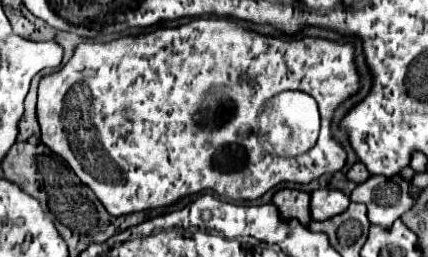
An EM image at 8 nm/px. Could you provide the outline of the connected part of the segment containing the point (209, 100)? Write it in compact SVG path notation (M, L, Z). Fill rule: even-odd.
M195 18L195 20L175 26L175 28L157 28L153 32L145 32L139 36L123 36L123 38L117 38L111 42L77 44L71 60L65 66L61 66L57 72L41 78L39 98L37 98L37 122L41 126L41 142L73 168L73 172L79 176L79 180L95 192L99 202L113 216L171 206L171 204L179 202L181 198L193 196L199 192L213 192L223 200L257 200L267 190L271 190L273 186L277 186L281 182L309 184L311 180L315 180L327 172L339 172L345 166L347 152L331 134L331 116L333 116L333 110L339 108L339 104L343 104L347 98L351 98L353 94L359 92L359 88L361 88L359 82L361 82L361 78L359 78L359 70L355 66L355 46L351 42L343 44L343 42L333 42L333 40L325 40L325 38L285 40L285 38L247 30L241 26L241 22L227 20L227 18ZM283 90L299 90L299 92L313 96L319 104L319 110L325 110L323 116L329 116L327 122L321 122L321 132L319 132L317 144L309 152L305 152L301 156L293 156L293 158L283 158L283 156L269 152L261 144L259 128L257 128L257 114L259 114L261 106ZM265 166L267 166L267 174L257 174Z

